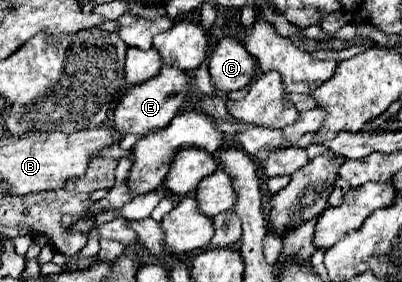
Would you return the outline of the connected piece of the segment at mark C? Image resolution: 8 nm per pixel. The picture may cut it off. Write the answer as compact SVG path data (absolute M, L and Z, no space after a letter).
M223 37L209 59L211 83L223 93L243 89L255 77L255 59L237 37Z

